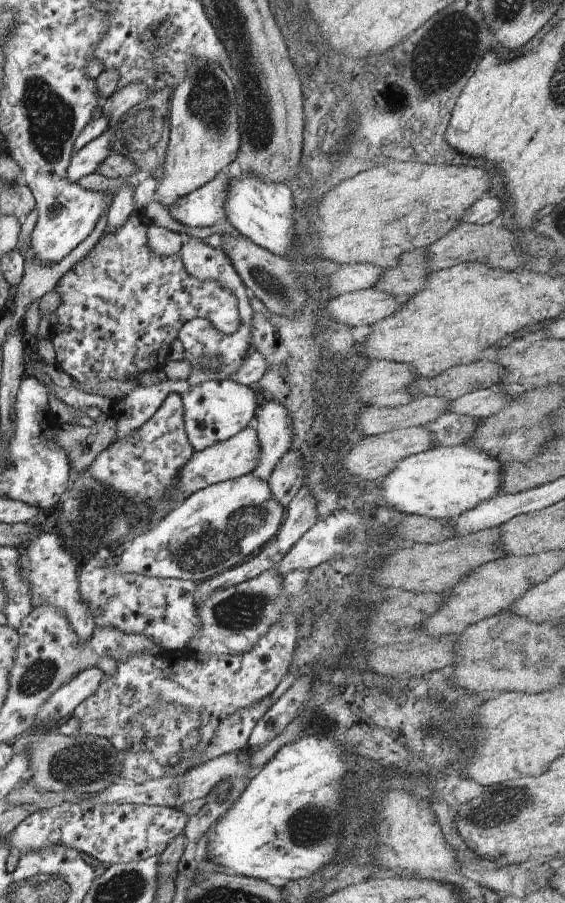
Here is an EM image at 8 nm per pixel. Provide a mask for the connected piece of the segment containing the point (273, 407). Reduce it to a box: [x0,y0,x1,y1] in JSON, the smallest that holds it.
[252,396,292,483]

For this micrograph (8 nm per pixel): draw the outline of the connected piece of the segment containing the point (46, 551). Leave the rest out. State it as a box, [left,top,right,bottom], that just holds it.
[18,532,94,644]

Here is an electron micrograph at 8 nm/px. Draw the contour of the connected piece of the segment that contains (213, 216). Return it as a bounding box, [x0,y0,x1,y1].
[168,173,228,227]

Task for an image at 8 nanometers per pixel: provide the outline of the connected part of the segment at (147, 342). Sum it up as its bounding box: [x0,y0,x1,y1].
[51,211,241,386]

